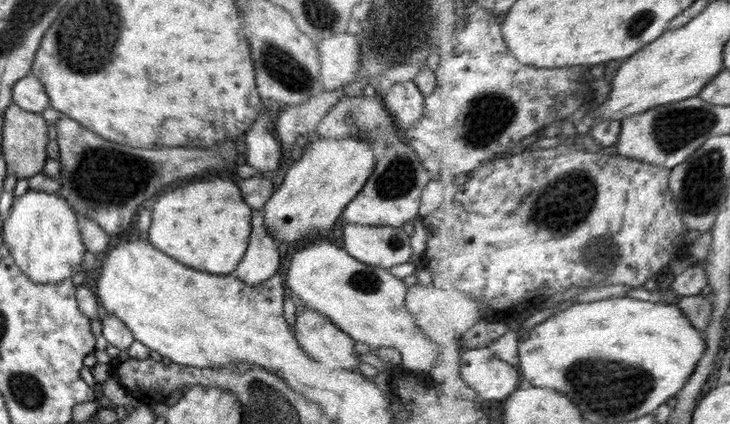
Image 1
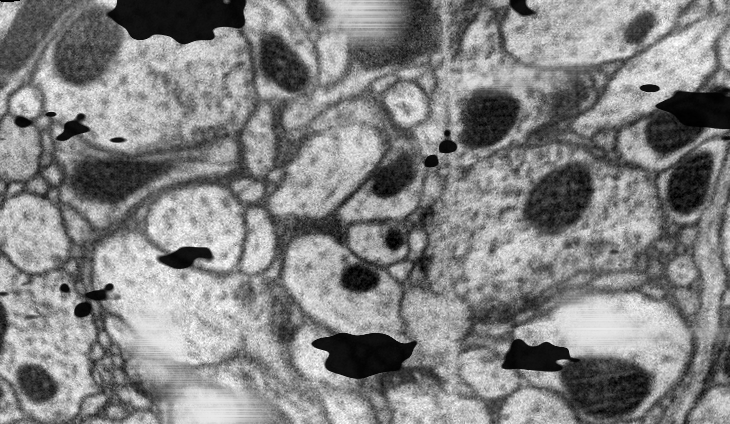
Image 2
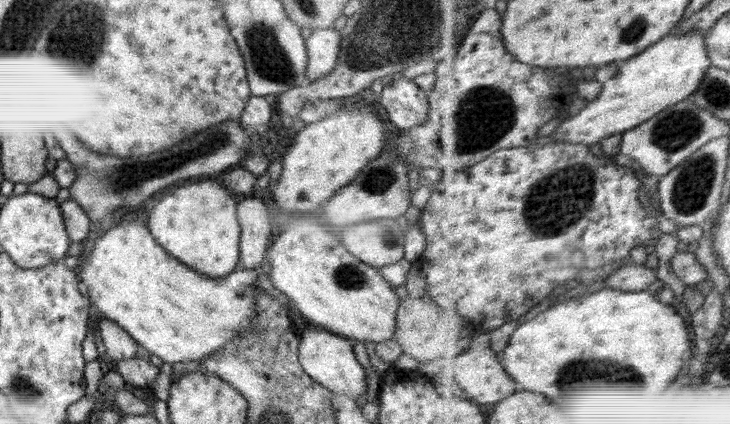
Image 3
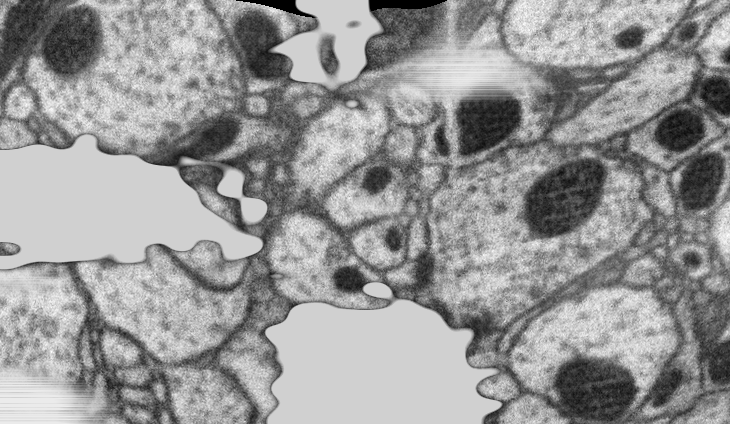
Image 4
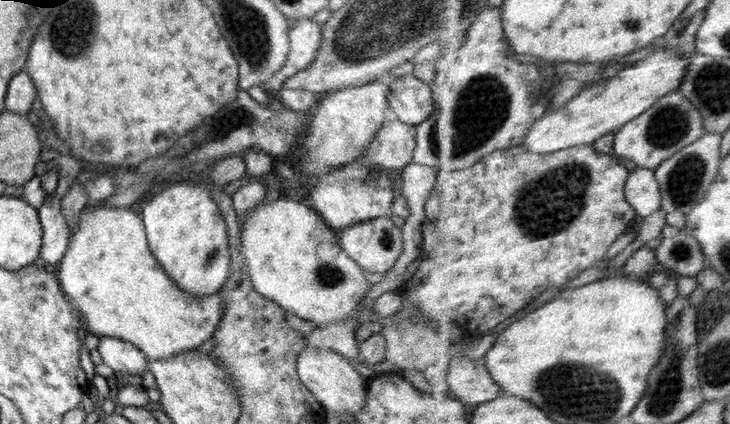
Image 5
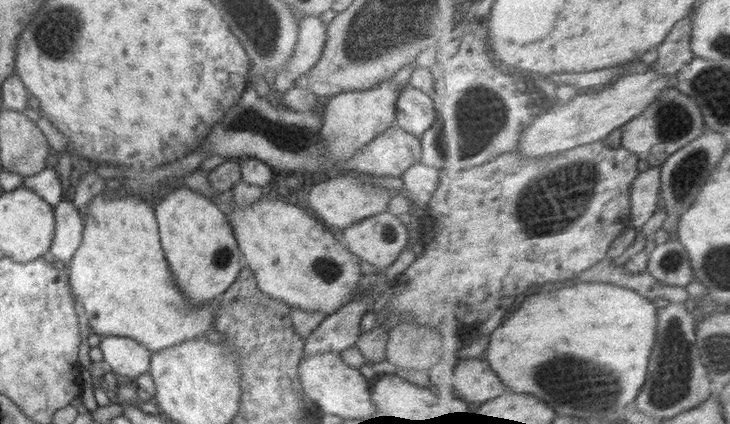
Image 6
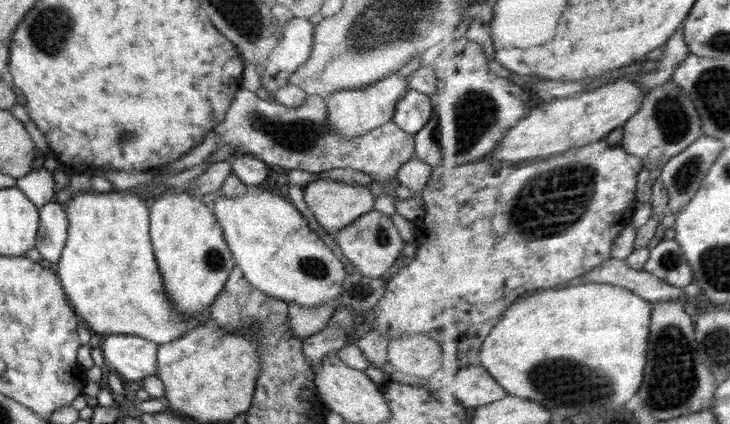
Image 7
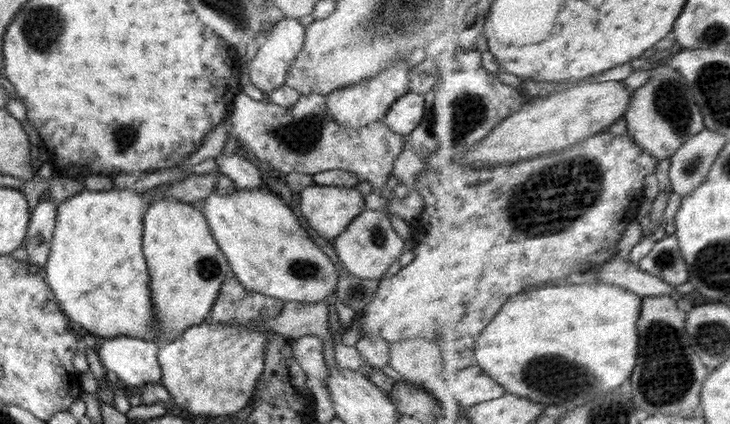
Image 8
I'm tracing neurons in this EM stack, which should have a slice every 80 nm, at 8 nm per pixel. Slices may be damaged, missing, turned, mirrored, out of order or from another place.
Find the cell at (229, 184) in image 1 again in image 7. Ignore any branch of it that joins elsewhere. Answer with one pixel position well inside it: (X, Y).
(189, 245)

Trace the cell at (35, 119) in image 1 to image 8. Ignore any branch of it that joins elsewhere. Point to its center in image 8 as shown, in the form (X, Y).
(2, 146)

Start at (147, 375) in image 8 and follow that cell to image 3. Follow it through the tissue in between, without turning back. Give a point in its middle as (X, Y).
(121, 346)

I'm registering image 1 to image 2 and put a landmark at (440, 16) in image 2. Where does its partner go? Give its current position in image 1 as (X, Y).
(440, 15)

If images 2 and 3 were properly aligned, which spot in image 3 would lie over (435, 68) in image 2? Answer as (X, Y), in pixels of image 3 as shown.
(436, 66)

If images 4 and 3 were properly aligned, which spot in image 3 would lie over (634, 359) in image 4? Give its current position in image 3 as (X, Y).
(636, 357)

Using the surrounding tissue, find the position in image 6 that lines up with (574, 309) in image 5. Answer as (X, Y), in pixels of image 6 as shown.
(573, 307)

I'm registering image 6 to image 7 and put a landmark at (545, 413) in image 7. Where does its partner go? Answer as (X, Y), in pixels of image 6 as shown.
(543, 410)

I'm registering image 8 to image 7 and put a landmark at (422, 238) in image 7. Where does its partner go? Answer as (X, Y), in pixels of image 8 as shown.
(420, 237)

